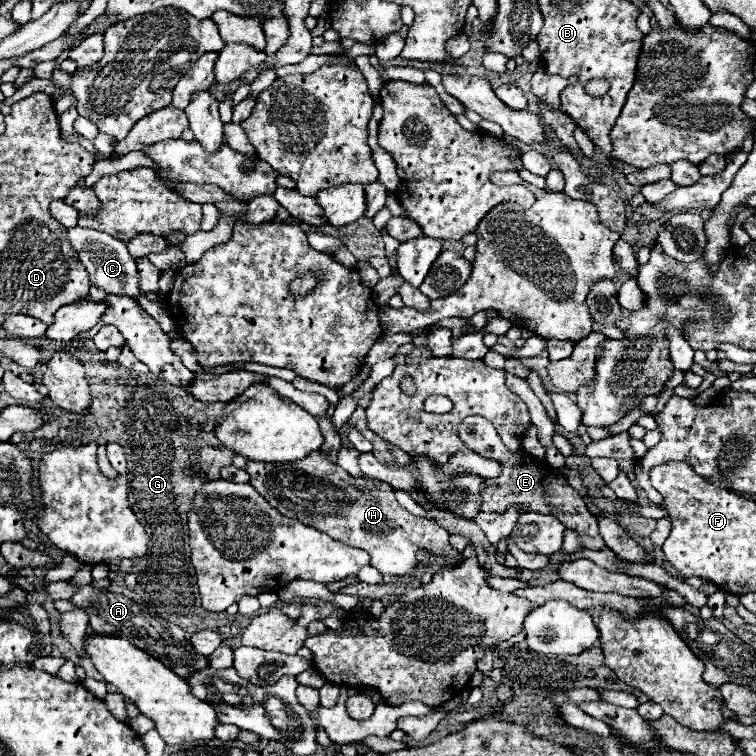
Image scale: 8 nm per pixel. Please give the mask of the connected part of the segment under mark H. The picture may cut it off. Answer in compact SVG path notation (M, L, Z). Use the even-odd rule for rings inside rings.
M312 452L304 460L294 464L262 464L250 460L246 464L246 472L250 474L250 484L284 516L296 518L302 524L308 524L320 532L326 532L338 542L344 542L354 548L362 548L370 554L370 564L380 570L384 576L404 576L404 574L418 574L428 570L430 560L438 560L442 566L454 566L462 560L460 552L450 544L450 534L436 522L408 514L394 496L394 488L382 480L366 480L354 478L348 472L342 472L340 466L330 464L324 460L322 452ZM418 552L430 552L430 558L418 562Z

